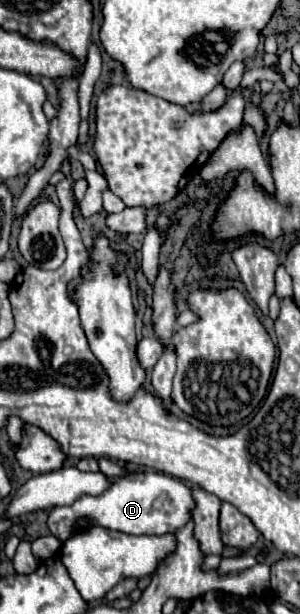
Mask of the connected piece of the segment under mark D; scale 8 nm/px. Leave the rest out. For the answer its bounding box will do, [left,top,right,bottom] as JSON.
[49,473,195,541]

